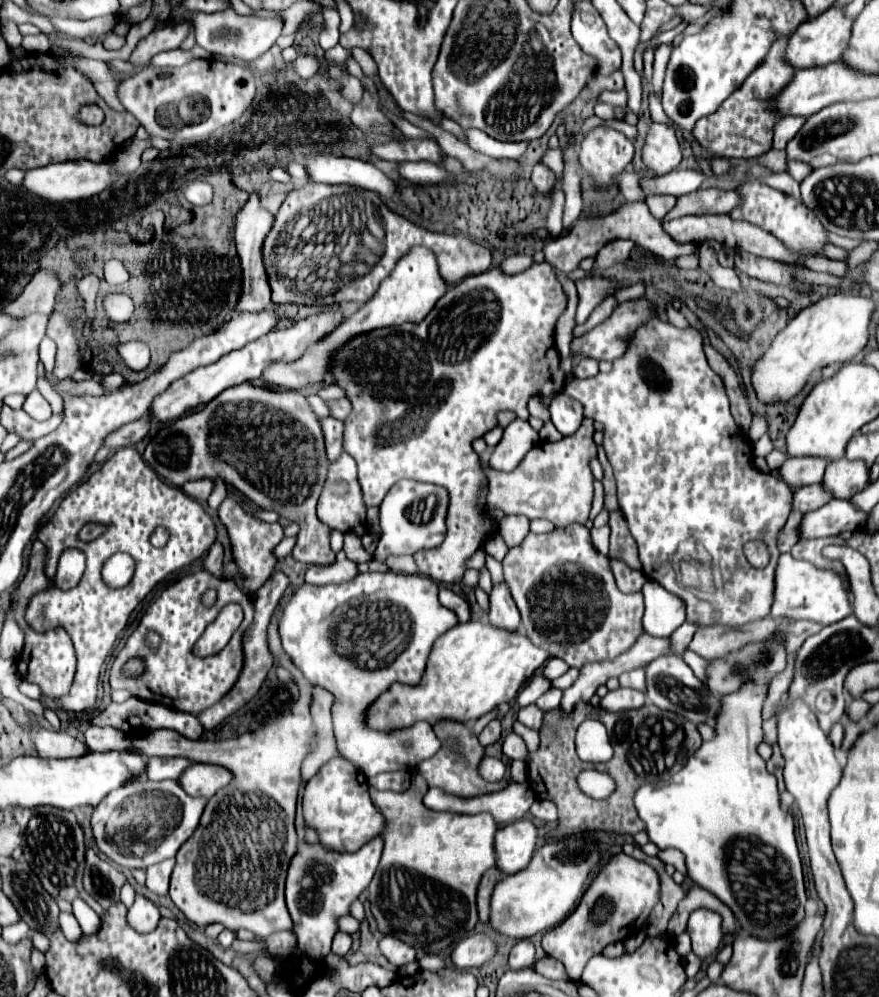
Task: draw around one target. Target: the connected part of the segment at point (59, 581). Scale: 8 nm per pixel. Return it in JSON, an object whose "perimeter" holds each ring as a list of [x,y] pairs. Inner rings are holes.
{"perimeter":[[[65,549],[59,557],[59,569],[55,577],[55,585],[61,587],[75,587],[85,571],[85,553],[81,549]]]}

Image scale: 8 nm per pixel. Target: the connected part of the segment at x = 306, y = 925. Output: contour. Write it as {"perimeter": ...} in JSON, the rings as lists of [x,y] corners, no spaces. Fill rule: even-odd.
{"perimeter":[[[377,835],[369,841],[369,847],[361,847],[357,853],[337,853],[323,845],[301,843],[297,855],[291,859],[287,873],[287,909],[293,919],[293,931],[297,935],[297,947],[313,961],[325,959],[331,951],[333,935],[337,933],[337,917],[349,913],[349,905],[367,889],[375,867],[379,865],[383,851],[383,837]]]}

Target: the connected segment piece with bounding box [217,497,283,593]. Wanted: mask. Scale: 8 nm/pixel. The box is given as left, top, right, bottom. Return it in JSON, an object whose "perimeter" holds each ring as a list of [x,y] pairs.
{"perimeter":[[[225,497],[223,503],[219,505],[217,513],[219,513],[221,523],[229,531],[235,563],[239,565],[239,569],[245,577],[245,591],[255,593],[269,579],[269,575],[273,573],[273,569],[277,565],[277,557],[273,555],[273,549],[283,539],[283,527],[279,523],[265,523],[265,521],[253,517],[249,511],[243,509],[241,501],[237,501],[233,497]]]}

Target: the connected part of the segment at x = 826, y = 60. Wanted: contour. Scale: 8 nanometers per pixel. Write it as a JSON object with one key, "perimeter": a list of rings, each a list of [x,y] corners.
{"perimeter":[[[831,7],[829,11],[825,11],[823,15],[805,21],[787,41],[787,53],[785,53],[785,61],[793,67],[793,69],[809,69],[809,67],[821,67],[821,65],[829,65],[833,61],[837,61],[843,51],[847,49],[849,37],[851,37],[851,25],[853,21],[847,19],[843,15],[841,7]]]}

